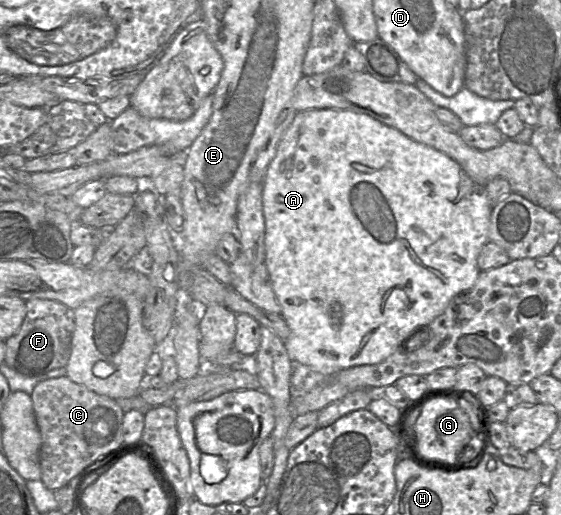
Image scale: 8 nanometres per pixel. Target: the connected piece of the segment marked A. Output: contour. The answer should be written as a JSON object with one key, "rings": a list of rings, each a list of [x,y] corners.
{"rings":[[[336,109],[297,112],[267,167],[262,206],[265,220],[265,265],[276,299],[282,308],[281,315],[290,328],[289,338],[284,341],[285,348],[294,364],[306,365],[326,376],[350,367],[382,362],[396,350],[403,348],[404,342],[417,330],[428,326],[442,314],[455,296],[469,290],[480,274],[477,259],[482,247],[489,241],[492,213],[485,185],[472,180],[447,155],[410,139],[369,115]]]}

